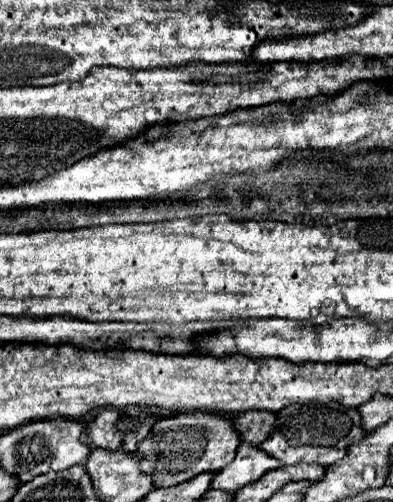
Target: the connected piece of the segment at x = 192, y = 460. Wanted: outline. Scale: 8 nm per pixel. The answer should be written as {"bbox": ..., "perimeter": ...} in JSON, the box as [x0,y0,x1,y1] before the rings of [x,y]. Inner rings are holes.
{"bbox":[136,412,240,486],"perimeter":[[[182,412],[170,418],[162,418],[152,426],[152,432],[138,444],[136,456],[140,458],[140,470],[144,474],[156,474],[154,486],[174,486],[202,472],[218,472],[228,466],[240,444],[238,432],[228,418],[210,412]]]}

